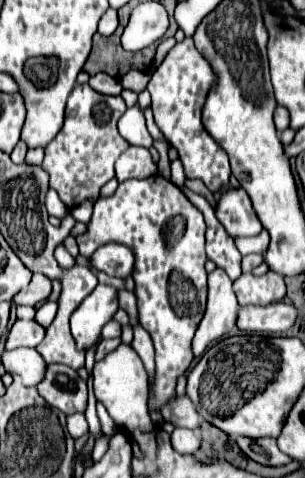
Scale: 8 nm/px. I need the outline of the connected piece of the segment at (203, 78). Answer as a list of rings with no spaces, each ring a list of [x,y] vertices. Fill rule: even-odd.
[[[184,38],[184,42],[178,42],[168,52],[164,62],[154,70],[148,82],[148,92],[152,94],[154,120],[164,132],[166,140],[178,150],[186,176],[200,178],[208,190],[218,192],[228,186],[230,164],[228,154],[212,140],[208,130],[202,126],[204,98],[208,98],[212,82],[216,82],[214,68],[208,64],[208,60],[204,60],[204,56],[200,56],[196,46],[192,44],[192,38]]]

